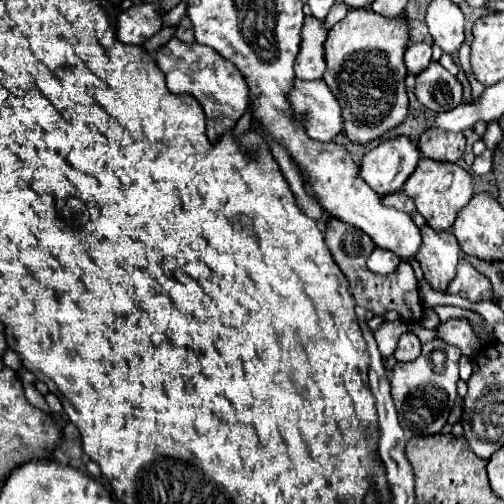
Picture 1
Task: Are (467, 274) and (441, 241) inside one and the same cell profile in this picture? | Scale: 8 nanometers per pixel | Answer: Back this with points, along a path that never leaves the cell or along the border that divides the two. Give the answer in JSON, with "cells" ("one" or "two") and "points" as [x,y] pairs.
{"cells":"two","points":[[447,292],[449,283],[452,282],[452,280],[456,277],[458,262],[463,257]]}

